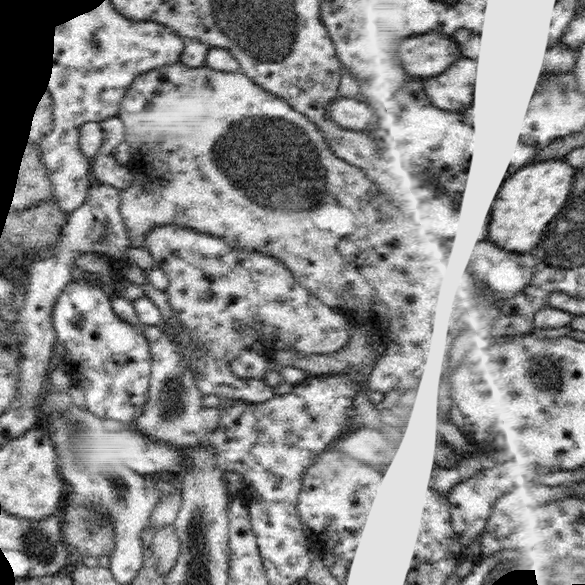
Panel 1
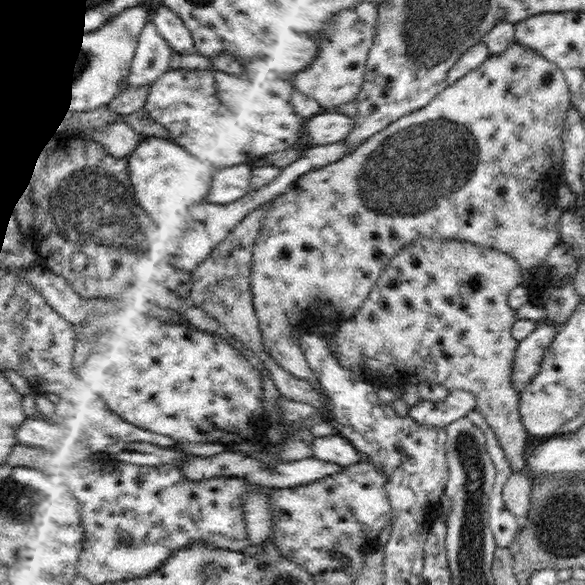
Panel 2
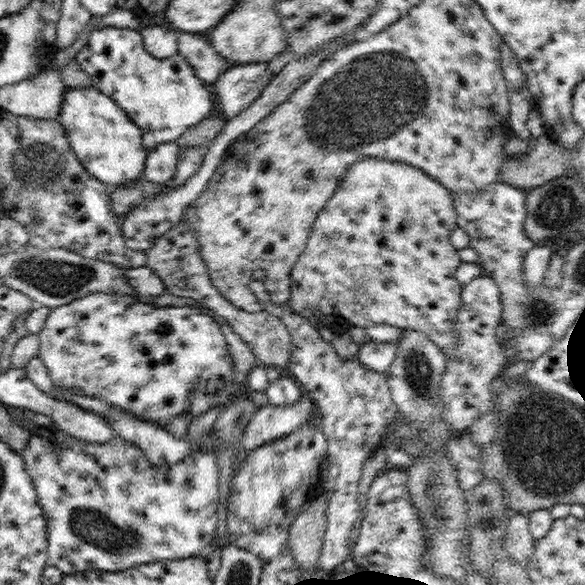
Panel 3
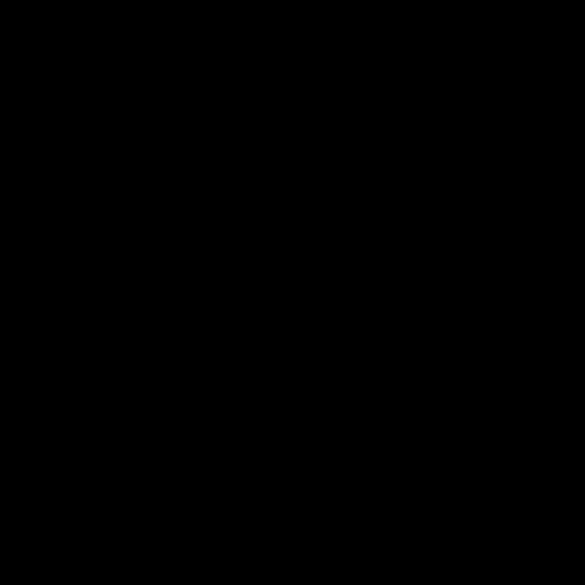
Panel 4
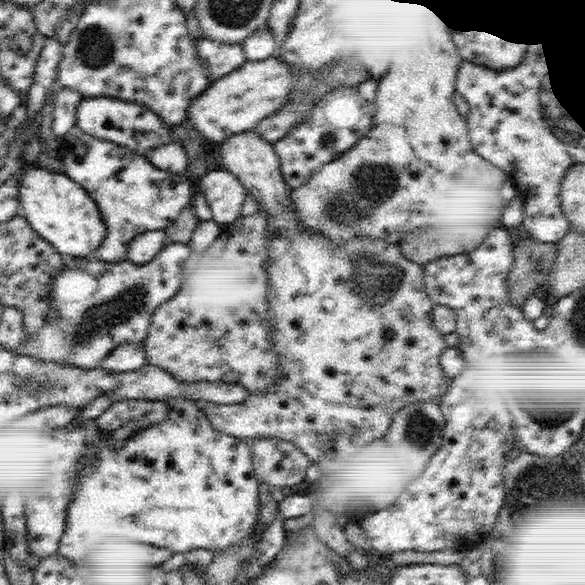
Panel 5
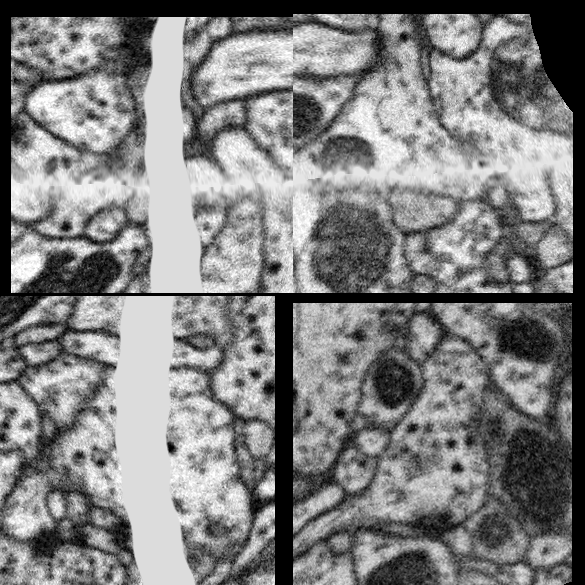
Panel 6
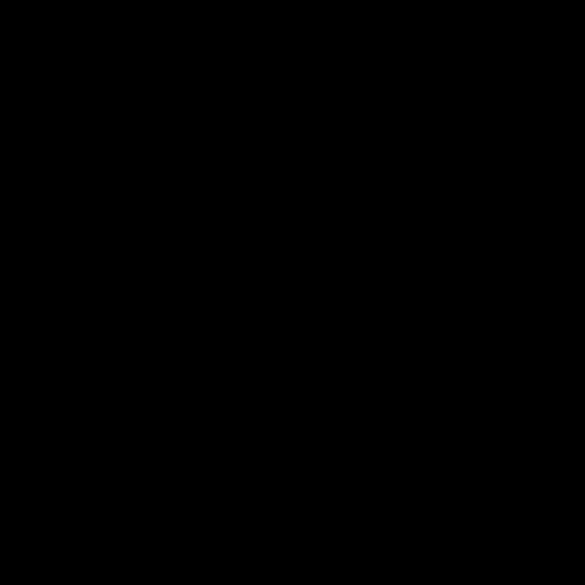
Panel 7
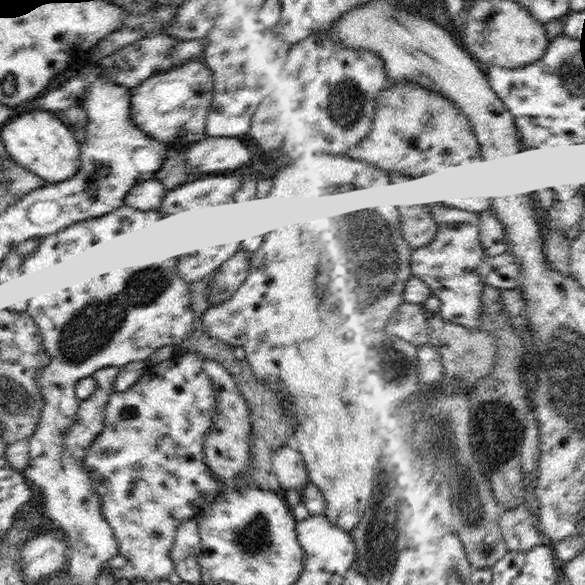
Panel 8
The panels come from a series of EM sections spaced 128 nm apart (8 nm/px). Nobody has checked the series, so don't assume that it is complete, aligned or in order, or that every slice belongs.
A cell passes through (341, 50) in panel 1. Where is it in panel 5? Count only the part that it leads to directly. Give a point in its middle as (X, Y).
(353, 329)

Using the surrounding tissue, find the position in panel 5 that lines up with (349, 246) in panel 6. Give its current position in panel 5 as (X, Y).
(366, 277)

